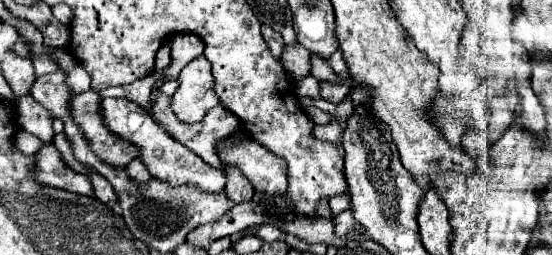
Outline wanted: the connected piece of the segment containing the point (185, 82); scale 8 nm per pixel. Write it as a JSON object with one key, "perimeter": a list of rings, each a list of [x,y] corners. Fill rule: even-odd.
{"perimeter":[[[198,56],[190,60],[178,76],[180,88],[172,96],[172,110],[176,112],[178,120],[194,124],[200,122],[206,112],[220,104],[218,96],[214,94],[214,78],[210,72],[210,62],[206,56]]]}

